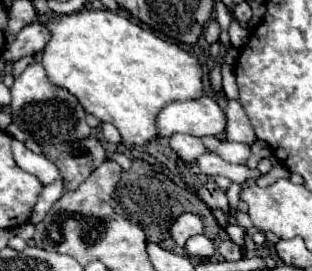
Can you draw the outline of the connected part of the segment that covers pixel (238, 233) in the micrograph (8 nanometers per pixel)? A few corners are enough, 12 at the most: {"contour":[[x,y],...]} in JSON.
{"contour":[[234,224],[224,228],[228,236],[244,250],[244,230]]}

